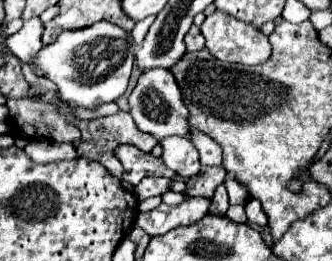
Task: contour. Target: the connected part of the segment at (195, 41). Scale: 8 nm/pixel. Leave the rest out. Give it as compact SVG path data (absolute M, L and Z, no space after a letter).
M192 25L192 29L186 35L186 51L200 51L204 47L204 37L200 33L200 29L196 25Z

